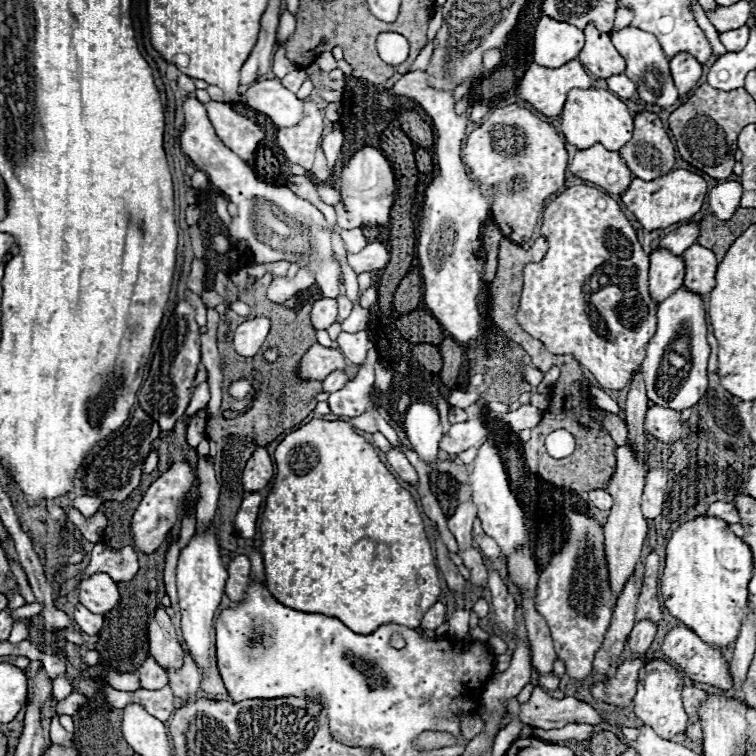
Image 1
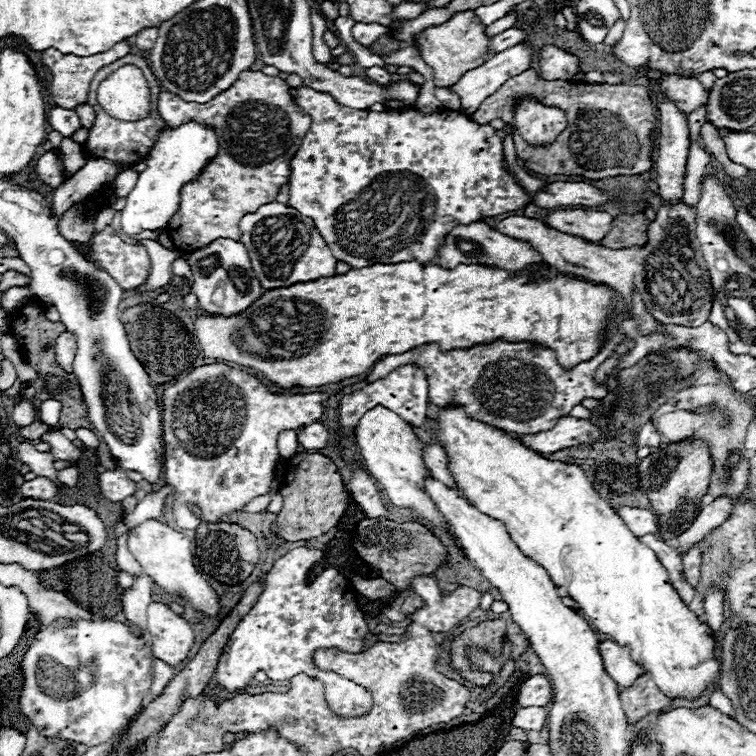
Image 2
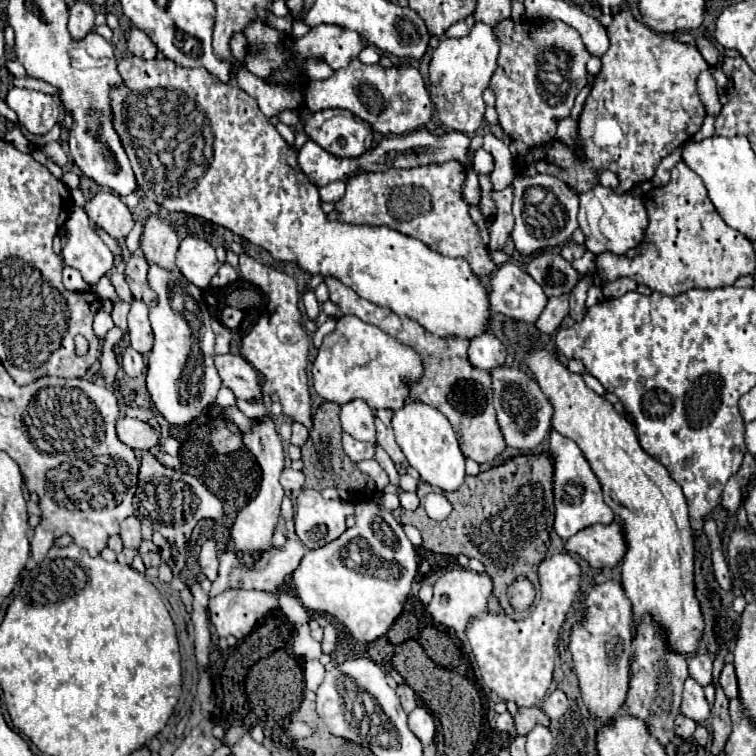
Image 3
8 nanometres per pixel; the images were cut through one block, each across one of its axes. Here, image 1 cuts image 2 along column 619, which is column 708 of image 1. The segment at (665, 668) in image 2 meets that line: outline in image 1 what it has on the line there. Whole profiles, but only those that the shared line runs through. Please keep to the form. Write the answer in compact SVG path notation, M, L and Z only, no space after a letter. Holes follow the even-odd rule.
M696 516L684 524L678 526L678 530L672 532L668 546L666 546L666 564L660 578L660 592L664 596L664 604L668 612L684 622L690 630L694 630L704 642L710 646L716 646L718 650L736 642L740 632L742 616L748 608L748 582L752 578L752 552L748 544L742 542L742 538L734 536L728 528L728 524L720 518L712 516Z

